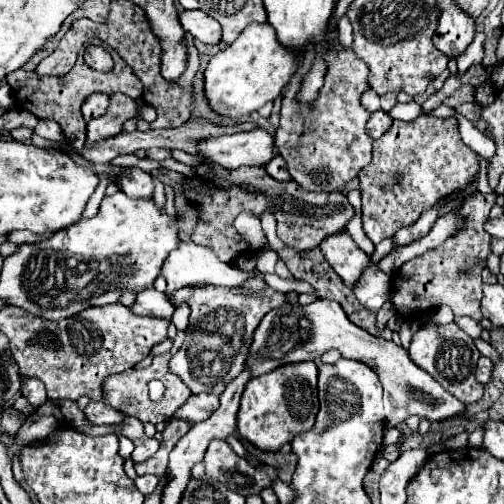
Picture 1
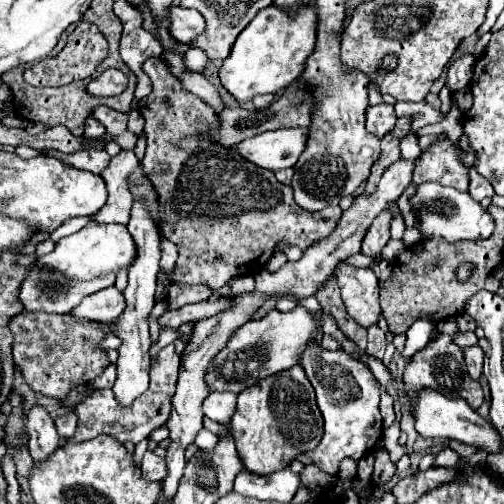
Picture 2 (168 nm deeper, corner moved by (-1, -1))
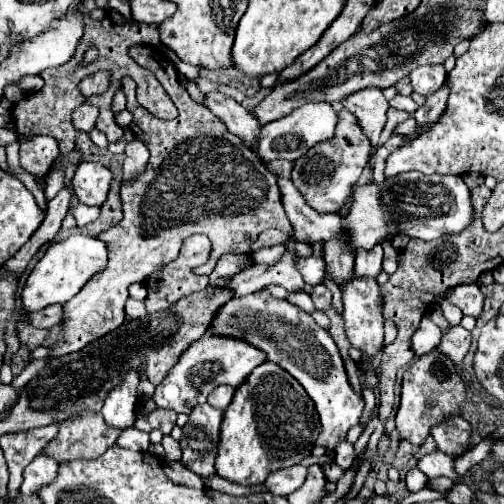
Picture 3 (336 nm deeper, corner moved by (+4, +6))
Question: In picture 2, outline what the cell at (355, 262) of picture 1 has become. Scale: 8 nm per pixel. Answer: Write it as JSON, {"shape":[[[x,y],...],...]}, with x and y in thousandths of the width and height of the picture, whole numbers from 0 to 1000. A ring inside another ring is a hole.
{"shape":[[[692,524],[669,528],[669,563],[692,627],[720,651],[752,639],[752,556],[736,532],[700,532]]]}

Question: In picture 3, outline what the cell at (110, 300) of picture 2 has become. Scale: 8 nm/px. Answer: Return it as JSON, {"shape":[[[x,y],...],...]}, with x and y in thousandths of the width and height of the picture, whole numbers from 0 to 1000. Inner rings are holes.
{"shape":[[[111,601],[111,605],[95,605],[79,617],[67,617],[60,621],[60,637],[71,641],[71,649],[121,649],[123,637],[127,637],[127,605]]]}

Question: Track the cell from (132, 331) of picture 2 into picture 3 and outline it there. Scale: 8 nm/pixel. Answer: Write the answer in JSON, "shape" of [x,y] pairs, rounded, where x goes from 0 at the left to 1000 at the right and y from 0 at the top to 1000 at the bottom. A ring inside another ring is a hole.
{"shape":[[[258,732],[254,740],[246,740],[246,752],[238,764],[230,764],[222,772],[222,780],[214,780],[206,808],[202,808],[202,823],[214,835],[214,843],[222,847],[258,847],[266,843],[266,812],[274,800],[274,740],[270,732]]]}

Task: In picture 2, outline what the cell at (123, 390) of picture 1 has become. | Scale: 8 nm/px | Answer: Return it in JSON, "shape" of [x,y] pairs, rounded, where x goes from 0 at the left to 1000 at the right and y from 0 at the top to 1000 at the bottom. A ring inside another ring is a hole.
{"shape":[[[335,683],[335,687],[319,690],[315,702],[312,702],[312,722],[300,730],[300,762],[296,762],[292,778],[284,786],[276,786],[260,806],[240,810],[216,770],[185,778],[185,786],[169,790],[169,798],[161,798],[149,810],[149,821],[153,821],[157,837],[153,837],[149,861],[133,873],[133,881],[153,881],[153,877],[165,877],[165,873],[181,873],[196,861],[216,861],[228,873],[236,873],[240,881],[248,881],[248,877],[276,881],[308,849],[323,845],[335,833],[339,790],[343,790],[343,778],[347,778],[347,766],[351,766],[351,738],[355,738],[355,706],[347,698],[347,687]]]}

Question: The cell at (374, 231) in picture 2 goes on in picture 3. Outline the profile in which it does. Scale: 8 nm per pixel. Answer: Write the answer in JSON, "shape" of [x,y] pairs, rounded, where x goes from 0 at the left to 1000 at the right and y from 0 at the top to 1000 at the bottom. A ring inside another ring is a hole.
{"shape":[[[742,486],[738,494],[710,494],[706,502],[706,526],[702,526],[702,542],[706,546],[730,546],[730,550],[746,550],[758,538],[758,490]]]}

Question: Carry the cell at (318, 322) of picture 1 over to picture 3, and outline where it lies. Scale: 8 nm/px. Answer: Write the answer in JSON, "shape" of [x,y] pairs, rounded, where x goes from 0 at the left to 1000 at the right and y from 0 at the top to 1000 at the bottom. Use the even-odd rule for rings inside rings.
{"shape":[[[405,661],[397,677],[385,677],[361,704],[357,716],[333,736],[329,752],[306,776],[306,800],[321,812],[341,812],[349,819],[377,823],[389,804],[409,800],[413,780],[433,764],[460,764],[472,768],[484,752],[504,736],[504,728],[528,720],[528,700],[492,677]]]}

